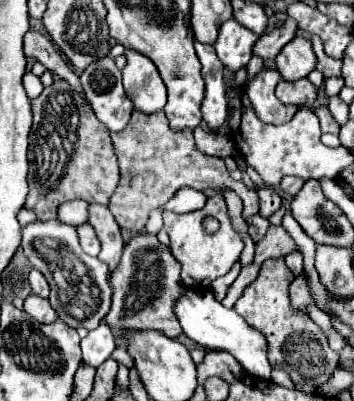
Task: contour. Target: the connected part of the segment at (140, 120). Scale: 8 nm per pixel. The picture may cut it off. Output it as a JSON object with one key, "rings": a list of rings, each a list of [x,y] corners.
{"rings":[[[134,111],[130,117],[130,123],[122,133],[112,133],[112,143],[114,143],[114,153],[118,157],[120,165],[120,183],[110,197],[108,209],[116,217],[120,227],[132,229],[132,231],[142,231],[148,215],[152,209],[162,207],[166,201],[174,197],[174,193],[180,187],[192,187],[192,189],[224,189],[230,187],[234,189],[242,203],[244,211],[242,217],[248,219],[258,213],[258,195],[255,190],[250,190],[242,181],[236,181],[230,177],[230,173],[224,167],[224,161],[218,157],[210,157],[202,151],[196,149],[192,131],[182,131],[174,133],[166,121],[164,111],[144,115]]]}

